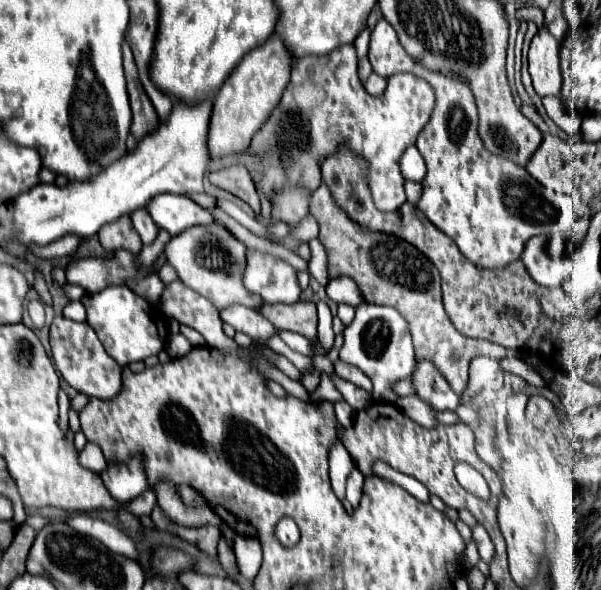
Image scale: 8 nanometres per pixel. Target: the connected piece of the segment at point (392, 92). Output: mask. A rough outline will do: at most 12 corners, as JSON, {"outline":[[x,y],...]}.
{"outline":[[352,44],[294,64],[246,148],[268,202],[322,184],[340,146],[378,210],[406,202],[398,160],[430,120],[410,73],[364,90]]}

